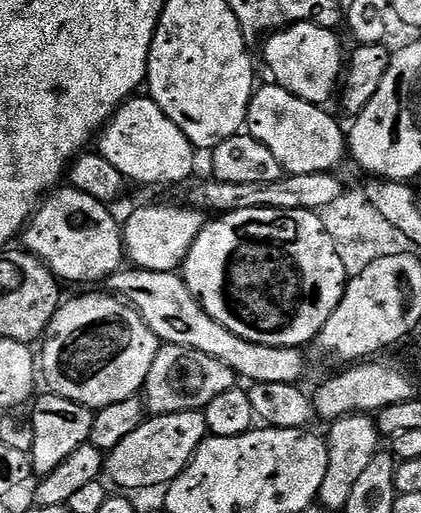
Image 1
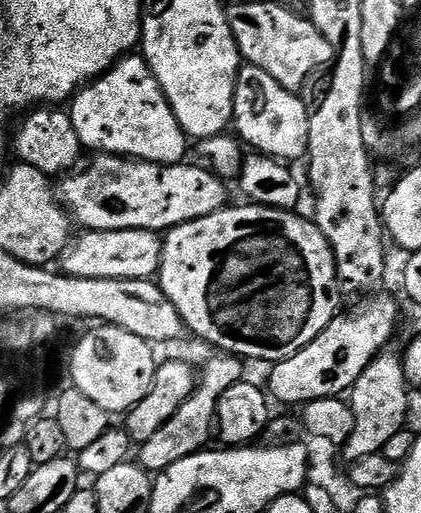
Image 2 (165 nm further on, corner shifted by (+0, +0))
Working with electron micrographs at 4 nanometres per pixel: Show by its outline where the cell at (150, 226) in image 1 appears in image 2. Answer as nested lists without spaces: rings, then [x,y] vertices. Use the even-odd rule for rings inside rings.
[[[106,230],[105,232],[85,231],[80,235],[77,235],[58,257],[59,271],[65,276],[152,280],[160,271],[160,263],[164,257],[161,233],[150,230]]]

